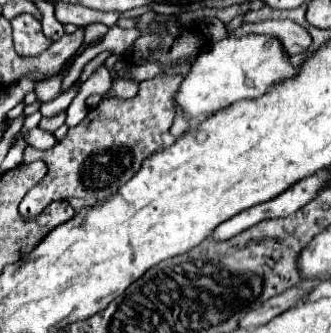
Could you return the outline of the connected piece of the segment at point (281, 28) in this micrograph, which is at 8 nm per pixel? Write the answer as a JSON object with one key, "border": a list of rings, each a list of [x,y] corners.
{"border":[[[272,19],[272,21],[262,21],[262,23],[254,23],[254,25],[242,25],[240,29],[236,29],[236,37],[244,35],[244,33],[266,33],[272,37],[278,37],[284,45],[284,49],[288,51],[288,55],[296,55],[302,53],[304,49],[308,49],[312,45],[312,37],[310,33],[300,27],[294,21],[288,19]]]}

